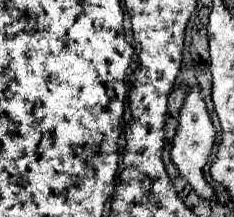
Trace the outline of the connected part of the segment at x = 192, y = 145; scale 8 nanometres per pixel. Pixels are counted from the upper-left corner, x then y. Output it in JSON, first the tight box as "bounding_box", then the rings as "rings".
{"bounding_box":[171,85,215,199],"rings":[[[195,85],[185,101],[183,101],[183,107],[179,111],[179,125],[177,125],[177,133],[173,137],[173,147],[171,147],[171,161],[175,163],[175,167],[179,169],[179,173],[185,177],[185,181],[195,189],[195,193],[199,197],[205,197],[205,199],[213,199],[213,187],[205,181],[203,177],[203,165],[207,163],[209,159],[209,153],[211,153],[211,147],[213,147],[213,141],[215,141],[215,127],[211,123],[211,117],[207,113],[207,105],[205,105],[205,99],[203,99],[203,93],[201,93],[201,87]]]}

